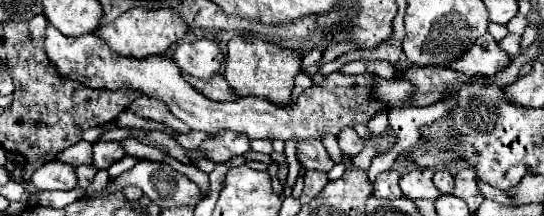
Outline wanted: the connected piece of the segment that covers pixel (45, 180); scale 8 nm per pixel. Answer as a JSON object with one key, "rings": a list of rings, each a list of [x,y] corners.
{"rings":[[[47,162],[33,172],[31,184],[37,190],[73,190],[77,188],[75,166],[65,162]]]}

